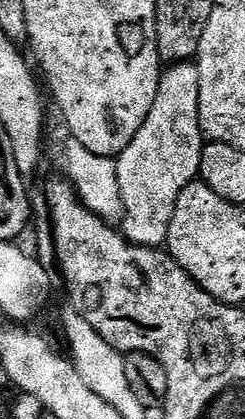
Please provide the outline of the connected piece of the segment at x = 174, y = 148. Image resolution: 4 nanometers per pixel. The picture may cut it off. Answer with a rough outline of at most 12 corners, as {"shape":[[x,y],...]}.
{"shape":[[167,66],[117,156],[137,247],[161,248],[180,193],[199,178],[200,73]]}

